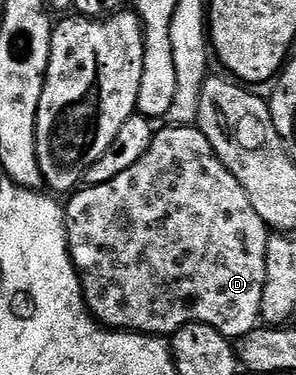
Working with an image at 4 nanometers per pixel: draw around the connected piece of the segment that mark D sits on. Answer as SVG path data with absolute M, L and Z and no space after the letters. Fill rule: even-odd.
M164 125L152 136L152 144L142 156L142 161L130 165L126 173L118 173L114 181L106 181L106 185L94 185L77 190L72 199L64 207L64 228L68 234L68 252L76 272L80 278L80 292L88 306L88 311L101 327L136 331L140 335L171 337L187 323L208 323L218 333L230 340L241 339L250 333L261 322L262 285L266 281L266 249L270 238L270 229L258 217L254 205L250 205L250 197L246 197L246 189L238 185L238 177L222 165L222 161L214 153L210 141L201 133L199 126L178 127Z

